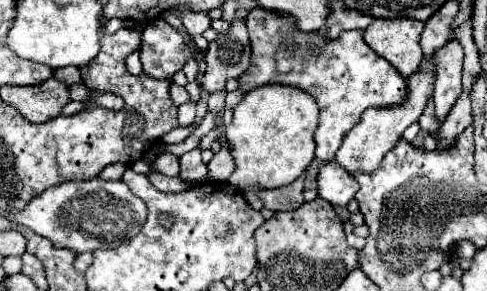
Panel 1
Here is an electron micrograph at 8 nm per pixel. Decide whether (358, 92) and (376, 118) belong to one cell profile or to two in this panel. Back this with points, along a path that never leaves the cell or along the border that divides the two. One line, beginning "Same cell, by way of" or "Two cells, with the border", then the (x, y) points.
Two cells, with the border (334, 160), (345, 135), (359, 123), (362, 114), (368, 108), (380, 109), (401, 106), (407, 100), (407, 78)

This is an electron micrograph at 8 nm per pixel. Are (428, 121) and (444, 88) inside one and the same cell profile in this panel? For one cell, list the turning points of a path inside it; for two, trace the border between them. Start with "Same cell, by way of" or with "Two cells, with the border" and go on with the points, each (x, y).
Two cells, with the border (432, 95), (433, 101), (435, 102), (435, 115), (437, 116), (437, 119), (440, 122), (442, 122)

